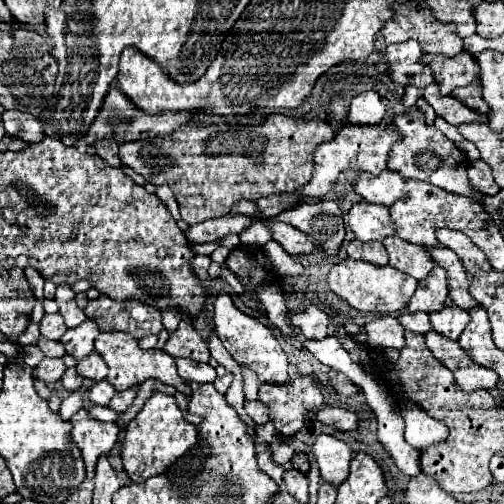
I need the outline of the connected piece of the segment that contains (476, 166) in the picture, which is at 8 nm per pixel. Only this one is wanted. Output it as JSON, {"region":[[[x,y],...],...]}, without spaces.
{"region":[[[482,159],[470,163],[470,167],[468,167],[468,177],[470,177],[470,183],[472,183],[476,189],[482,189],[482,193],[486,193],[486,195],[496,195],[496,193],[500,191],[500,187],[494,185],[490,167],[488,167]]]}

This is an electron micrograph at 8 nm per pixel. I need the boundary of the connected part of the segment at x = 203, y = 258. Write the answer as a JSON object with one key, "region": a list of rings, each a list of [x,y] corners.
{"region":[[[194,255],[188,263],[190,263],[190,267],[192,267],[194,275],[196,275],[196,277],[200,277],[200,281],[204,283],[204,281],[206,281],[206,277],[208,277],[208,267],[210,267],[212,259],[210,259],[208,255]]]}

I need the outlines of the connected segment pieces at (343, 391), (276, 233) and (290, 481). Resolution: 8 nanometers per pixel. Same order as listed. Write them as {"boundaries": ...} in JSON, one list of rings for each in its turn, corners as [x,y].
{"boundaries":[[[[330,371],[328,375],[330,375],[330,381],[332,381],[332,385],[336,387],[336,391],[338,391],[340,395],[354,395],[354,393],[358,393],[356,385],[354,385],[346,375],[342,375],[342,373],[338,373],[338,371]]],[[[276,223],[272,225],[272,237],[290,253],[290,255],[302,255],[302,253],[316,253],[320,251],[316,243],[310,243],[308,235],[300,229],[288,225],[288,223]]],[[[290,469],[284,473],[286,491],[292,493],[300,503],[308,503],[308,477],[298,469]]]]}

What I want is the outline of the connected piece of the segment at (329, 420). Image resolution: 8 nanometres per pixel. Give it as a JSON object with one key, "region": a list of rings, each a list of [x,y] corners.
{"region":[[[324,407],[316,413],[318,421],[326,423],[326,425],[334,425],[336,429],[340,429],[342,432],[352,431],[352,429],[358,429],[359,421],[361,418],[357,413],[354,413],[350,407]]]}

